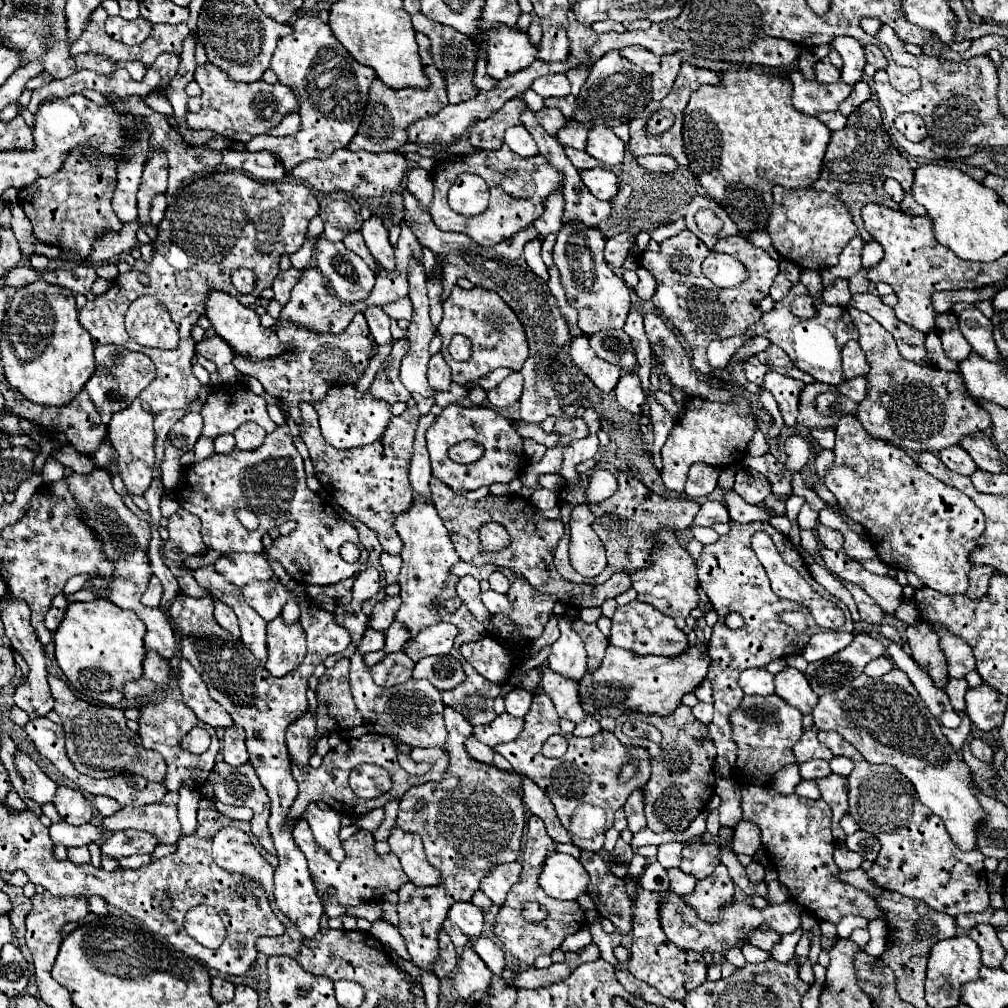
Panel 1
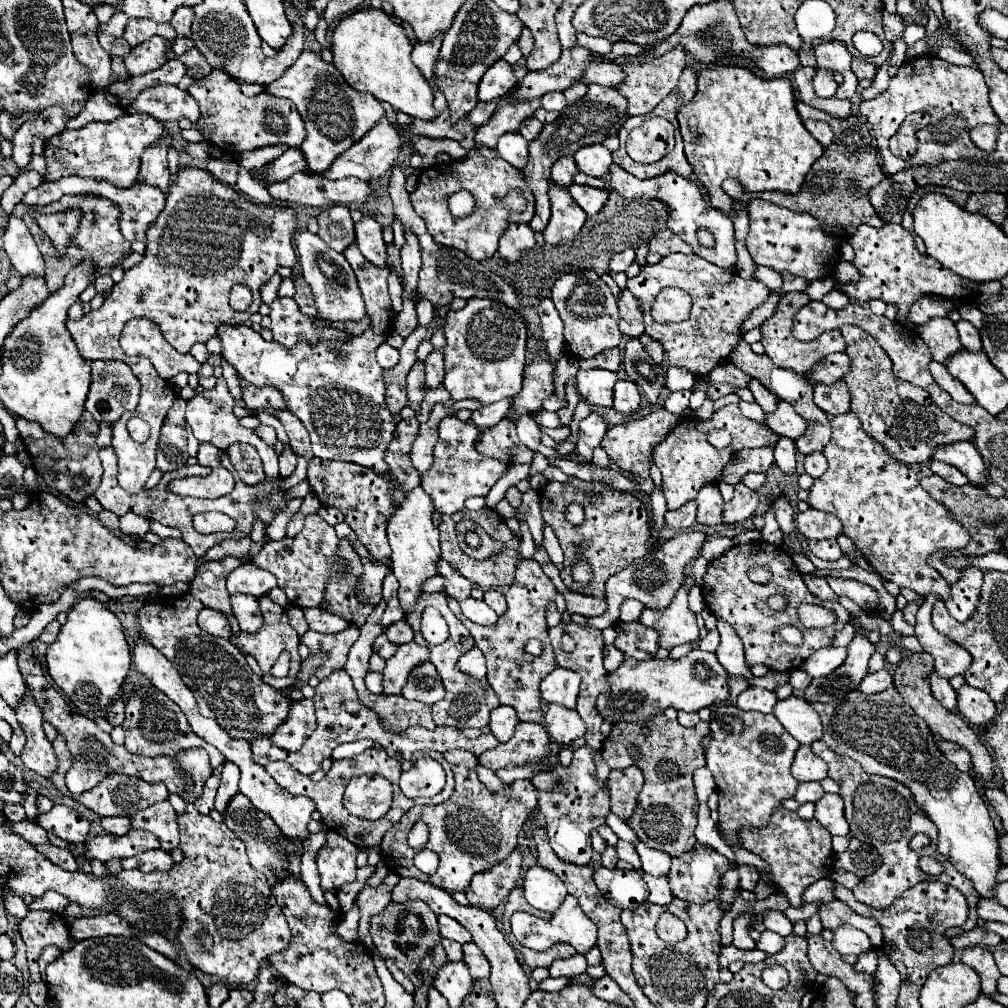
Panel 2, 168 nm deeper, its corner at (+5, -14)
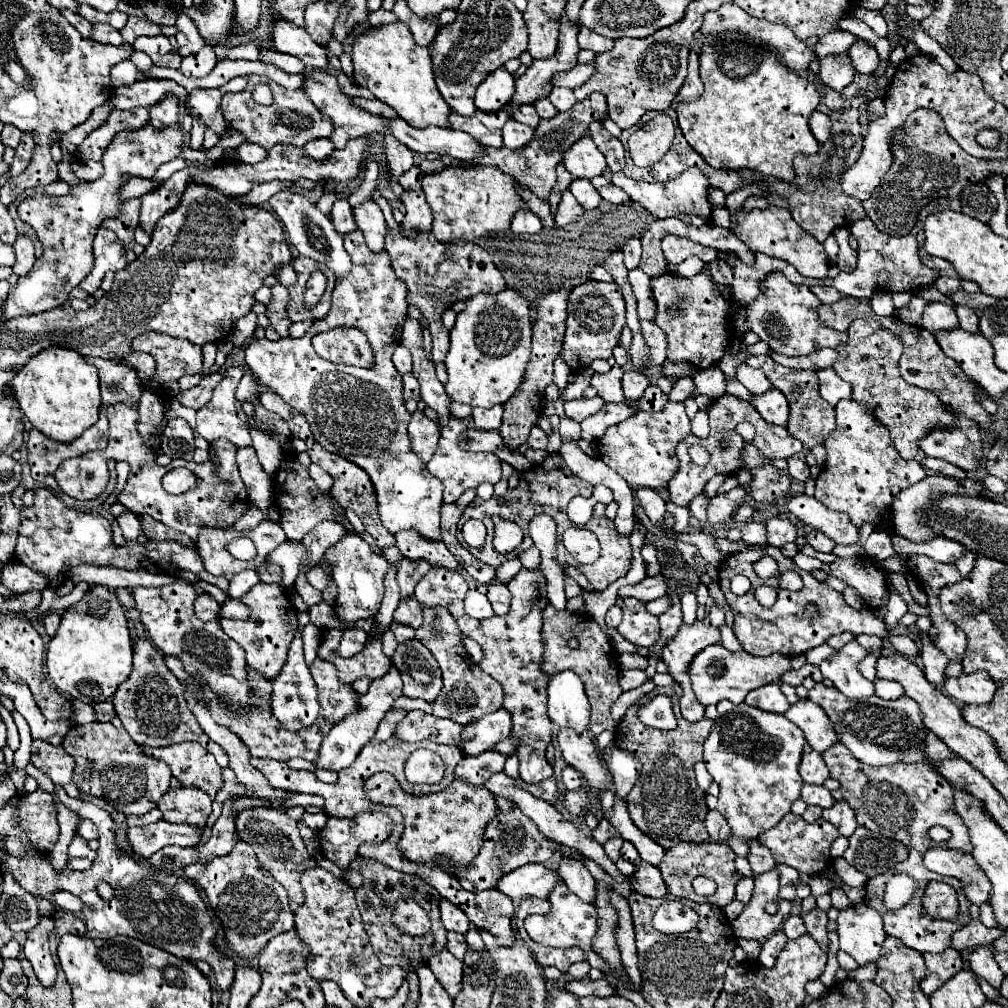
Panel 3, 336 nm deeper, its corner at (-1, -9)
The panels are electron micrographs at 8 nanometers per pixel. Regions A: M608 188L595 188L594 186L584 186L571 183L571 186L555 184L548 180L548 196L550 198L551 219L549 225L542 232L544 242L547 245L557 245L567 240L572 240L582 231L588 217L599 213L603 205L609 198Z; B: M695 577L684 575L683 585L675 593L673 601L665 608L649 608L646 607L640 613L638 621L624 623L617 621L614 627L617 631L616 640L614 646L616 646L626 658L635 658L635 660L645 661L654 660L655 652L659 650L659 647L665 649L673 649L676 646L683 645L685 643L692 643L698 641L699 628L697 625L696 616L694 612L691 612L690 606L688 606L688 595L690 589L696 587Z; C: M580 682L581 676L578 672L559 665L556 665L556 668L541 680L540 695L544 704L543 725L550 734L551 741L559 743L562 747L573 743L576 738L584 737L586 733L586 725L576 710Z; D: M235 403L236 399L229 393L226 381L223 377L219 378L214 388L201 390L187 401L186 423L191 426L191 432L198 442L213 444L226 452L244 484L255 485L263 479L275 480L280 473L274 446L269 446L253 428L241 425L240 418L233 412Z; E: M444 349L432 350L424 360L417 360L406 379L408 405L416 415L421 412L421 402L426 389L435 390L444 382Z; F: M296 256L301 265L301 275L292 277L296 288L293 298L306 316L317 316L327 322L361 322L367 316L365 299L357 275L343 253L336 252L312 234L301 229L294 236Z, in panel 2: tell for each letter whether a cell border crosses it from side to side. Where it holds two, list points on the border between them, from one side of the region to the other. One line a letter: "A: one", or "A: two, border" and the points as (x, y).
A: two, border (568, 187), (567, 189), (572, 199), (588, 216)
B: two, border (638, 621), (652, 627), (656, 631), (659, 646)
C: two, border (544, 704), (556, 702), (575, 709)
D: two, border (224, 451), (234, 442), (250, 443), (258, 453), (266, 478)
E: two, border (424, 361), (424, 375), (426, 388)
F: two, border (301, 274), (310, 288), (317, 315)

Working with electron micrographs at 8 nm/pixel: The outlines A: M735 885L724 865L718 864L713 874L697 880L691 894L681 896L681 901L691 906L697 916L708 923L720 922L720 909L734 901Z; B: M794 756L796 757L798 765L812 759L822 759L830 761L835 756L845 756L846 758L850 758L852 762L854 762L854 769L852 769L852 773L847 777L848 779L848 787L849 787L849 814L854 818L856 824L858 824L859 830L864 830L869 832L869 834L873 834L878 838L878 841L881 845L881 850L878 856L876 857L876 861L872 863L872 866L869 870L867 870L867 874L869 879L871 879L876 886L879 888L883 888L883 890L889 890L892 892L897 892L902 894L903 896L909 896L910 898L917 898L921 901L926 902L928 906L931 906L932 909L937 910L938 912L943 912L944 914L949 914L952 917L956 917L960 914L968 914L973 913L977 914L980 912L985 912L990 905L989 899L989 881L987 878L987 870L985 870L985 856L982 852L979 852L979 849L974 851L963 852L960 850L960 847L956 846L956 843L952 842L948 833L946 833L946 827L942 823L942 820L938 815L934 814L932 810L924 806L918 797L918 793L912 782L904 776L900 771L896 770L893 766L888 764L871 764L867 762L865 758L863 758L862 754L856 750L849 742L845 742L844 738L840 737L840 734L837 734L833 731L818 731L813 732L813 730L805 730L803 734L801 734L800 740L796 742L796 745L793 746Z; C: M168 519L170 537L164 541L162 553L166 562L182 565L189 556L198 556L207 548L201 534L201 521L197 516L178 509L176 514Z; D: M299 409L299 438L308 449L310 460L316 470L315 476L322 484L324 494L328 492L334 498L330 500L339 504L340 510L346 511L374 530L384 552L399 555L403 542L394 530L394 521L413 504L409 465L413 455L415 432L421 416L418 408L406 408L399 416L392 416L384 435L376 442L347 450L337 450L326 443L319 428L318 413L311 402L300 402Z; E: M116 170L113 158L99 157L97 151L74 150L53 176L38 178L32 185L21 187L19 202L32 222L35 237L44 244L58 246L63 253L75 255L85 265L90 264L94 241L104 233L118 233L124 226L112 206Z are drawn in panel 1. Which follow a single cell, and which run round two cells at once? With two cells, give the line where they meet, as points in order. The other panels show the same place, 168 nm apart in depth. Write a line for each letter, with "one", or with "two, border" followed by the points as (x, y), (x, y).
A: one
B: two, border (817, 734), (816, 736), (835, 755)
C: one
D: one
E: one

